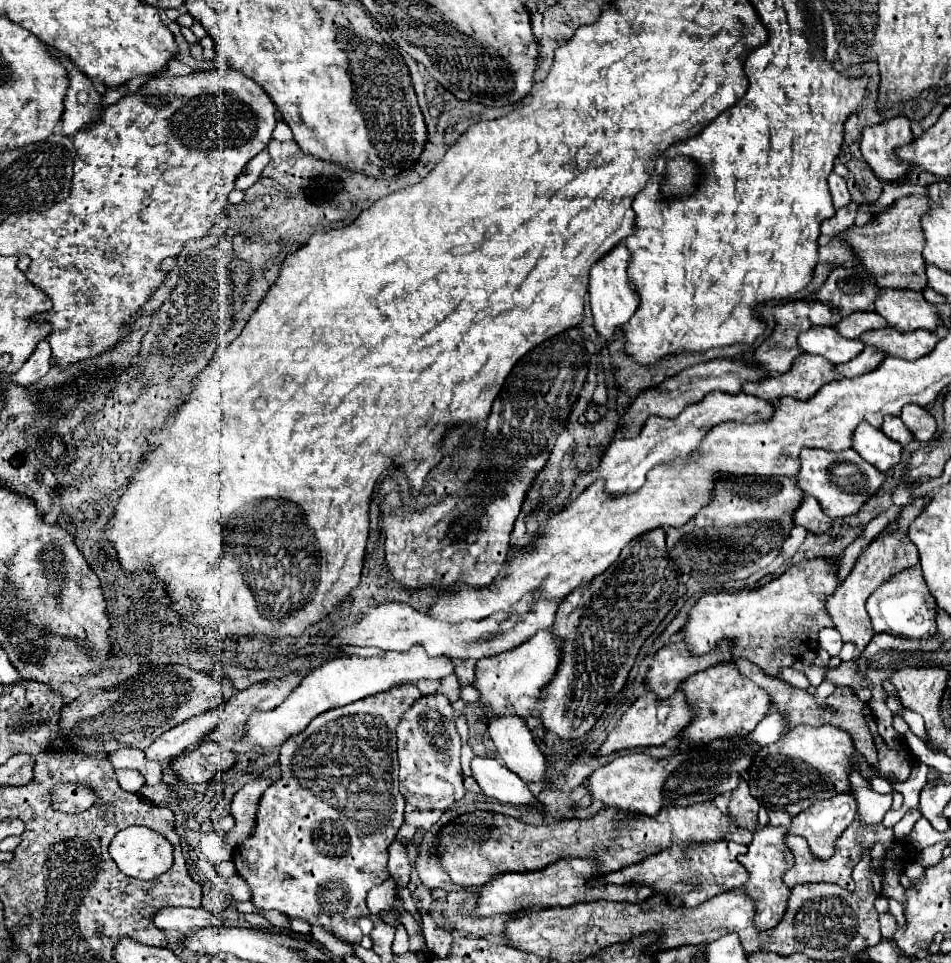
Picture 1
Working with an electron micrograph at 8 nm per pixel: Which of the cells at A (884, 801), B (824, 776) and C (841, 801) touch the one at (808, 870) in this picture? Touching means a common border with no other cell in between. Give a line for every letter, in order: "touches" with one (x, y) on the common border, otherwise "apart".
A: touches (867, 824)
B: apart
C: touches (809, 848)

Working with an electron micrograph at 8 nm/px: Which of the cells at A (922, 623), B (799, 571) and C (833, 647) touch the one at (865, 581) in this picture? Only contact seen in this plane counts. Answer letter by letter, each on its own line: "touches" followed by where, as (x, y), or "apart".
A: touches (878, 587)
B: touches (825, 606)
C: touches (839, 633)

